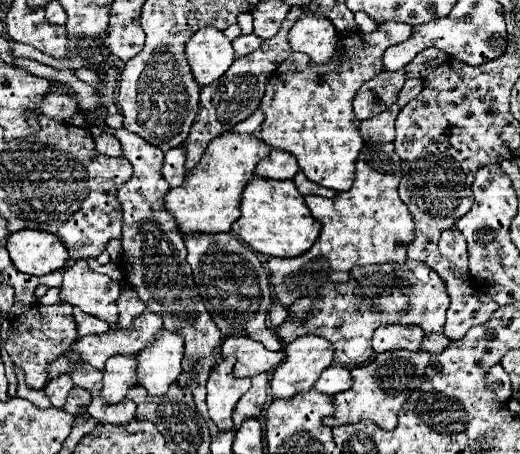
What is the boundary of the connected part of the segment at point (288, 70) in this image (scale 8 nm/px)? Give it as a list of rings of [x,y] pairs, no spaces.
[[[381,23],[373,33],[349,31],[349,35],[341,35],[333,59],[325,65],[317,65],[308,55],[293,51],[265,87],[259,107],[265,111],[265,121],[257,135],[267,145],[293,153],[309,181],[335,191],[349,189],[353,185],[357,155],[363,149],[351,101],[357,87],[383,69],[381,57],[385,49],[409,39],[409,35],[411,27],[403,23]]]

